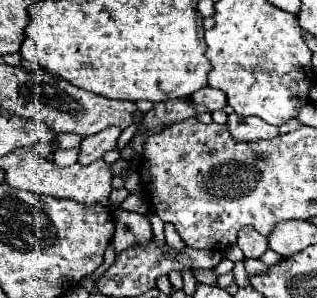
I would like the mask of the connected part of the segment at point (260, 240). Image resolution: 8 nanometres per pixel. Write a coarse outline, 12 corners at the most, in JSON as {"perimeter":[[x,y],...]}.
{"perimeter":[[252,226],[238,232],[246,258],[260,258],[268,242]]}

